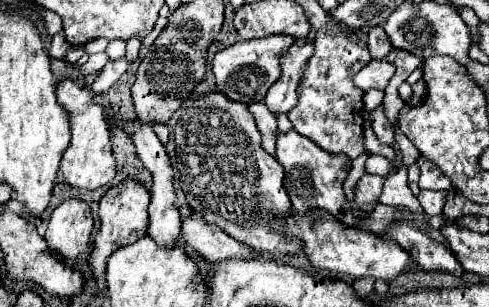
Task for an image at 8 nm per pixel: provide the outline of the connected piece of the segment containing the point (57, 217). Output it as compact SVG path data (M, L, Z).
M67 199L53 211L45 241L61 259L73 261L87 251L91 233L93 217L89 205L79 199Z

